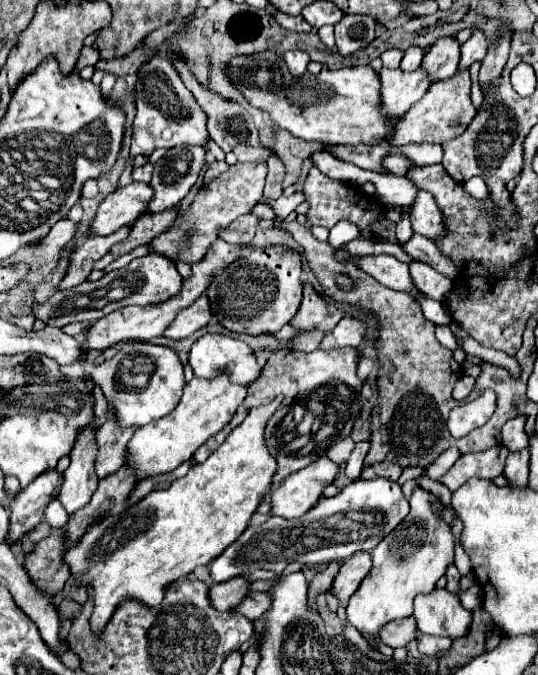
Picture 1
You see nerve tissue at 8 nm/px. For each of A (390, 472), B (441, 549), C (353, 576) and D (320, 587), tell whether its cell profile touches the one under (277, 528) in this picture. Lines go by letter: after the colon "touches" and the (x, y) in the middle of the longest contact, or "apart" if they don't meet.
A: touches (378, 476)
B: touches (392, 529)
C: touches (356, 552)
D: touches (332, 560)

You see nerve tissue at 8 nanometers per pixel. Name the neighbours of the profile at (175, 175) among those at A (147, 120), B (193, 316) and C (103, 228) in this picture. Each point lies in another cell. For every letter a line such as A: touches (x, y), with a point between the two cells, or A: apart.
A: touches (188, 144)
B: apart
C: touches (153, 196)

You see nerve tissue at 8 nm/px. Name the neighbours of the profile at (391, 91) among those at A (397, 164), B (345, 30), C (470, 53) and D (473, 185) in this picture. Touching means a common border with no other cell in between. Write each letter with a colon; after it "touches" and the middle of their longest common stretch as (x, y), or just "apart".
A: apart
B: apart
C: apart
D: apart

